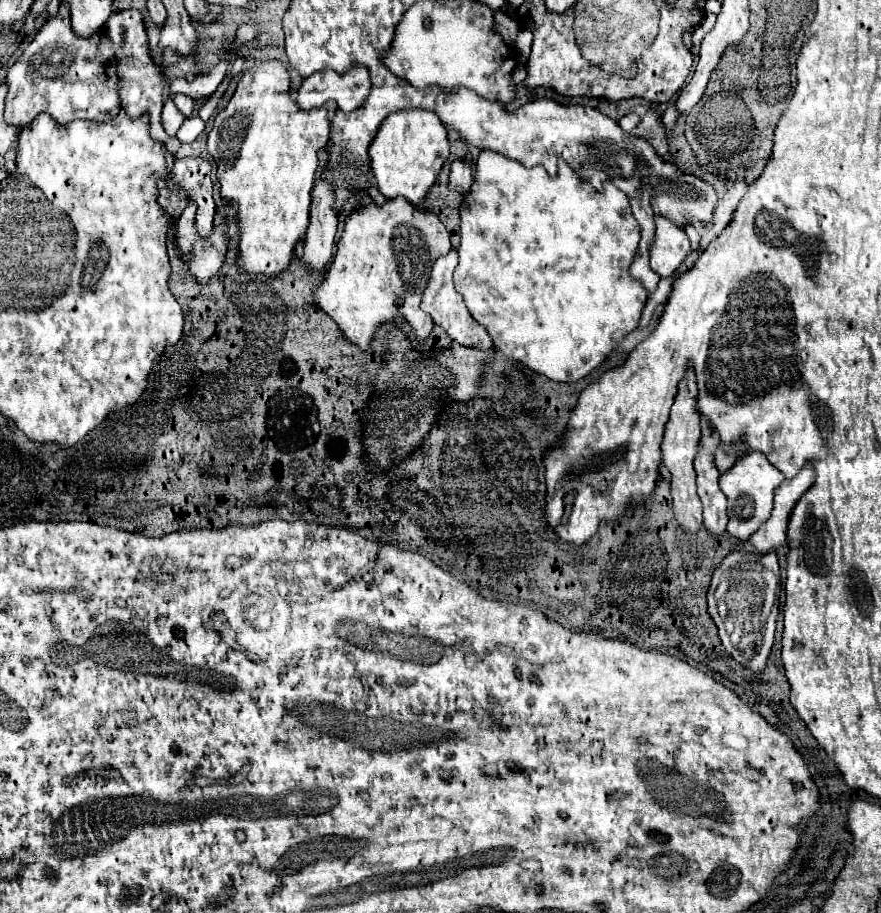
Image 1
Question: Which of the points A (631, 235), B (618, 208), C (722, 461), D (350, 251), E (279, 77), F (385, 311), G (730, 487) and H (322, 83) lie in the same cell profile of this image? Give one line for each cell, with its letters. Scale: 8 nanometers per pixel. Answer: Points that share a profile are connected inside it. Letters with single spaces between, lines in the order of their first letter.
A B
C
D F
E
G
H

